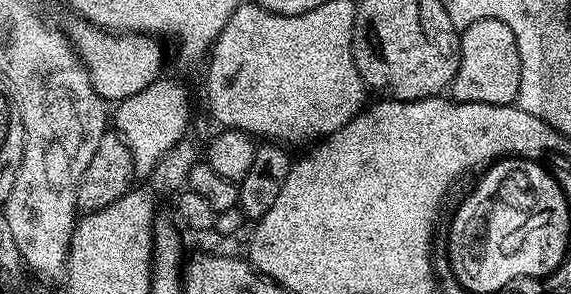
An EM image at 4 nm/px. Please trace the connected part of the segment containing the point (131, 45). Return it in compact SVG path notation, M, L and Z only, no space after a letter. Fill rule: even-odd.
M79 18L69 28L71 44L79 53L84 68L104 102L118 102L145 90L150 84L160 79L163 68L163 48L158 39L146 32L106 32L95 24L89 24Z

